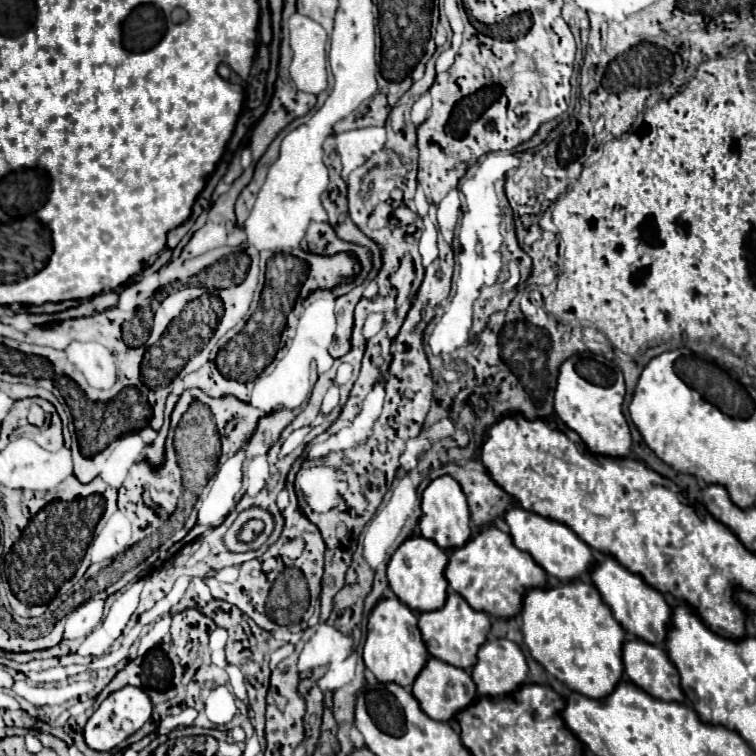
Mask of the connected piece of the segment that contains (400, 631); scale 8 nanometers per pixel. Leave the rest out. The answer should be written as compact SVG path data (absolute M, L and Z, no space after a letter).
M382 599L370 619L368 619L368 635L364 643L364 663L374 673L380 683L398 683L402 687L412 687L414 679L430 659L428 649L422 641L418 629L418 617L404 603L394 599Z

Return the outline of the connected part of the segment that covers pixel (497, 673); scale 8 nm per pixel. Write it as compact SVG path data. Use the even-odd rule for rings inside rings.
M490 639L480 647L478 663L472 667L470 675L480 695L510 695L524 685L528 665L516 643L508 639Z

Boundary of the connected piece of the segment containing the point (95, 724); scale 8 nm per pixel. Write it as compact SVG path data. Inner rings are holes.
M126 685L126 687L110 693L102 701L102 705L96 709L96 713L88 719L88 723L84 727L84 739L86 739L88 747L92 747L96 751L110 751L118 743L122 743L126 737L136 733L150 719L150 713L152 713L152 701L146 695L146 691L142 691L140 687L134 687L134 685Z

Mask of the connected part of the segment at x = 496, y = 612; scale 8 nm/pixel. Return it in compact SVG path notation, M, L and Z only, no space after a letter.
M494 525L482 529L464 547L452 551L446 579L450 587L470 603L470 607L500 619L510 619L522 611L522 599L526 591L534 587L544 589L548 585L546 571L534 563L532 555L514 547L512 537Z

